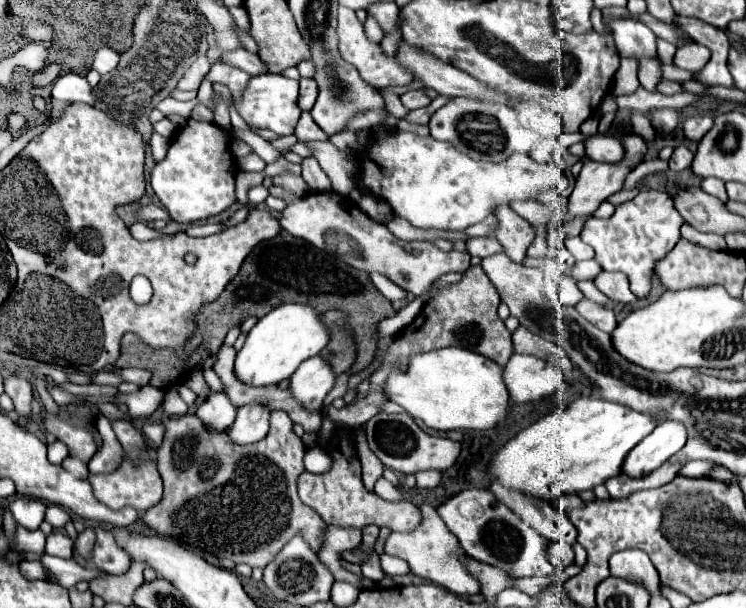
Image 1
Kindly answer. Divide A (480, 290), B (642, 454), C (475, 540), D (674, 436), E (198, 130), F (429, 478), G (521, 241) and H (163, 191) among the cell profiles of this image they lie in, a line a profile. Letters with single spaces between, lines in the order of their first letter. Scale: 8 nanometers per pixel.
A
B D
C
E H
F
G

